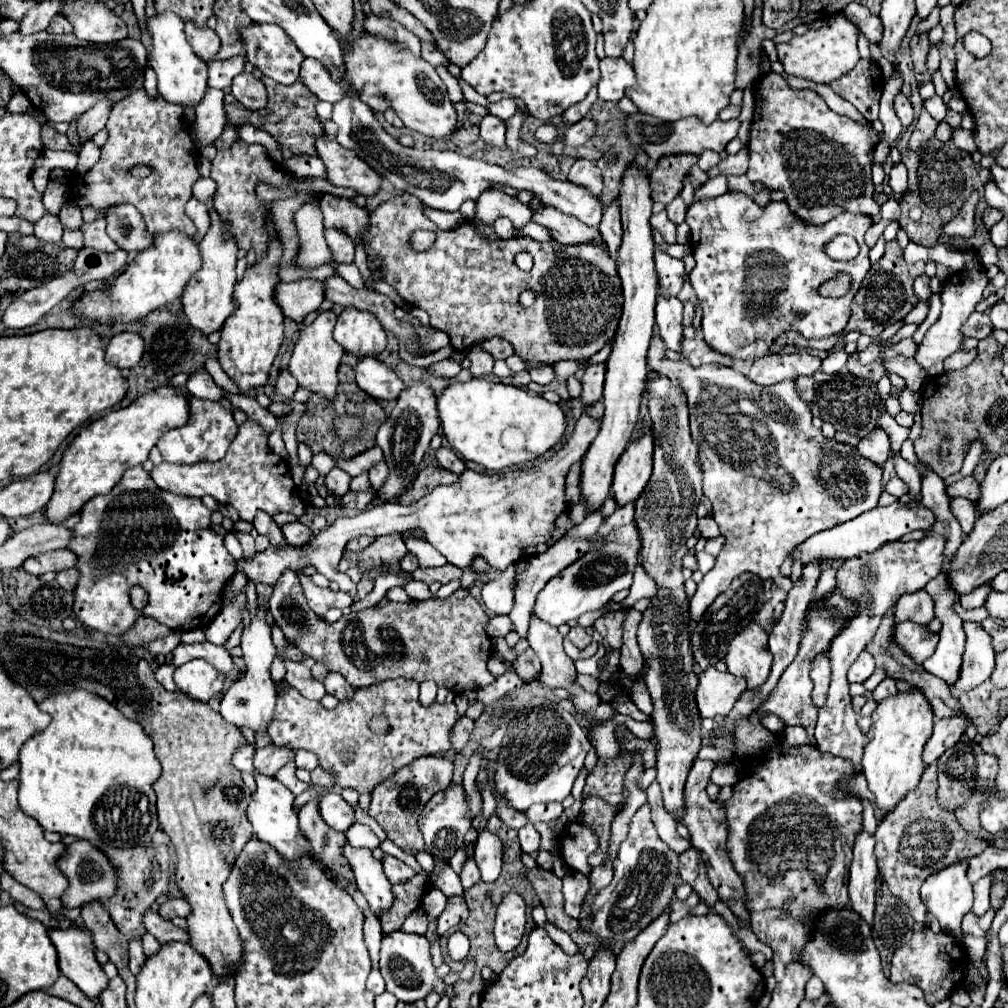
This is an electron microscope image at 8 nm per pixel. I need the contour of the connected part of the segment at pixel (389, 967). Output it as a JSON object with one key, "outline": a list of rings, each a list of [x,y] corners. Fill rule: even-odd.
{"outline":[[[395,930],[393,934],[383,936],[381,940],[381,976],[385,978],[387,992],[395,994],[403,1002],[415,1002],[427,996],[427,992],[437,990],[443,996],[443,990],[451,998],[451,986],[443,984],[431,964],[431,942],[421,934],[407,934],[403,930]]]}

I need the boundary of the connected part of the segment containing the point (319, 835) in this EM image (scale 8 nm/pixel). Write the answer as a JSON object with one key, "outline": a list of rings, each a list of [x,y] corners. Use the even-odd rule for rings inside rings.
{"outline":[[[321,794],[317,798],[309,800],[305,806],[301,806],[301,810],[299,810],[301,832],[305,832],[305,836],[311,840],[315,858],[323,866],[333,868],[335,872],[339,872],[341,878],[345,878],[347,882],[353,882],[353,874],[351,874],[345,858],[341,856],[341,846],[345,844],[345,834],[329,828],[325,824],[325,820],[321,820],[321,814],[317,810],[319,798],[321,798]]]}

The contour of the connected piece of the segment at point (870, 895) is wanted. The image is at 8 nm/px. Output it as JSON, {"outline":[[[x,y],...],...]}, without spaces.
{"outline":[[[867,830],[857,832],[853,844],[853,862],[849,866],[849,898],[855,912],[871,924],[875,910],[875,888],[877,888],[877,860],[873,852],[875,840]]]}

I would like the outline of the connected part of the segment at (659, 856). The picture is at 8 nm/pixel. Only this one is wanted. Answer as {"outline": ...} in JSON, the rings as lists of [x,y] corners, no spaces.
{"outline":[[[649,804],[641,806],[629,826],[629,836],[625,842],[621,842],[619,856],[613,862],[615,876],[613,882],[603,888],[593,898],[593,920],[589,922],[589,930],[597,934],[603,942],[629,942],[635,940],[639,932],[643,932],[665,908],[671,906],[671,900],[675,896],[675,888],[679,882],[679,854],[673,852],[657,834]]]}

